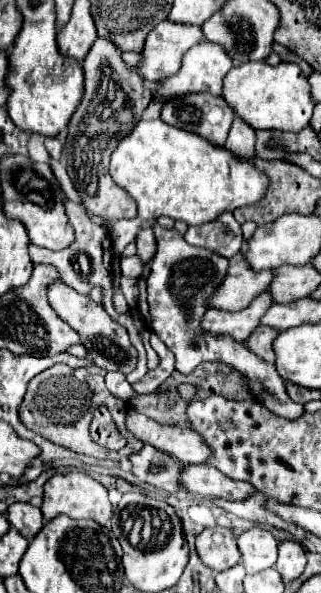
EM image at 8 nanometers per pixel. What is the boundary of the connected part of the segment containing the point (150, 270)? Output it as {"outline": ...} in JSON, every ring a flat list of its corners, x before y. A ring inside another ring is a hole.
{"outline":[[155,223,153,231,157,239,157,253,145,265,145,287,139,295,137,309,143,315,145,323,151,327,151,331,155,331,175,355,175,369,187,375,203,361,227,363,243,377,247,377,251,395,271,413,291,421,301,417,303,405,291,401,285,383,281,381,273,363,265,363,263,359,255,357,255,353,251,353,243,343,237,343,231,337,211,337,199,327,199,321,207,311,207,297,227,273,227,259,219,257,217,253,211,253,209,249,189,245,183,235,177,233,177,229,163,229]]}

